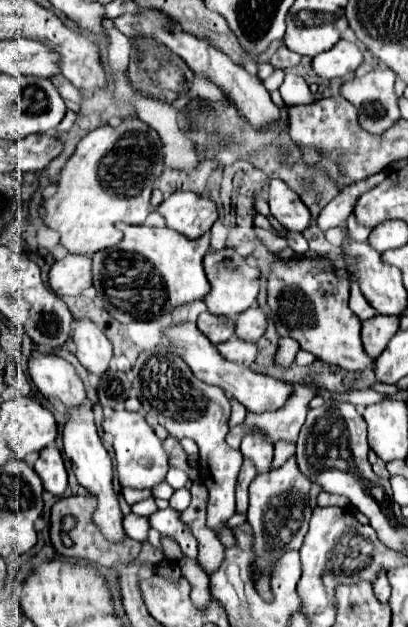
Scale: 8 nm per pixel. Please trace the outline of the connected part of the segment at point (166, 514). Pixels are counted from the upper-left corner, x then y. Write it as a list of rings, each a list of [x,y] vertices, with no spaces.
[[[173,508],[157,510],[149,518],[151,518],[151,526],[159,534],[173,538],[187,558],[197,558],[197,538],[191,534],[189,526],[181,520],[179,510],[173,510]]]

